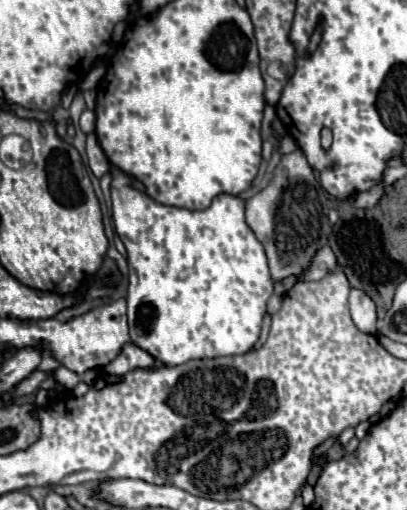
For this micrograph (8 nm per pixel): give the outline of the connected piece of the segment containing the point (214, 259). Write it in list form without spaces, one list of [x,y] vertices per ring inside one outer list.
[[[111,164],[109,172],[113,178],[113,224],[125,244],[129,264],[127,324],[131,342],[167,366],[177,366],[195,358],[249,352],[259,340],[267,300],[273,294],[273,280],[265,250],[245,222],[245,200],[233,194],[219,194],[213,198],[211,206],[203,210],[167,206],[133,188],[131,176],[117,170],[117,166]]]

